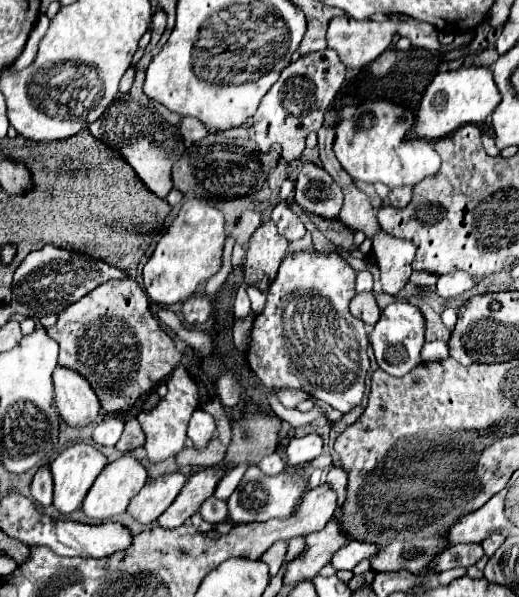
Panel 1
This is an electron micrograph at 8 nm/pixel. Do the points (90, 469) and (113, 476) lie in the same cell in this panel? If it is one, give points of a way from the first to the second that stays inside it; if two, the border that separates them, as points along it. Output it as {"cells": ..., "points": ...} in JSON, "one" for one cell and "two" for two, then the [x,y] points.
{"cells":"two","points":[[81,509],[85,496],[87,496],[89,490],[93,487],[93,484],[96,483],[96,479],[101,475],[101,472],[104,471],[107,463]]}

